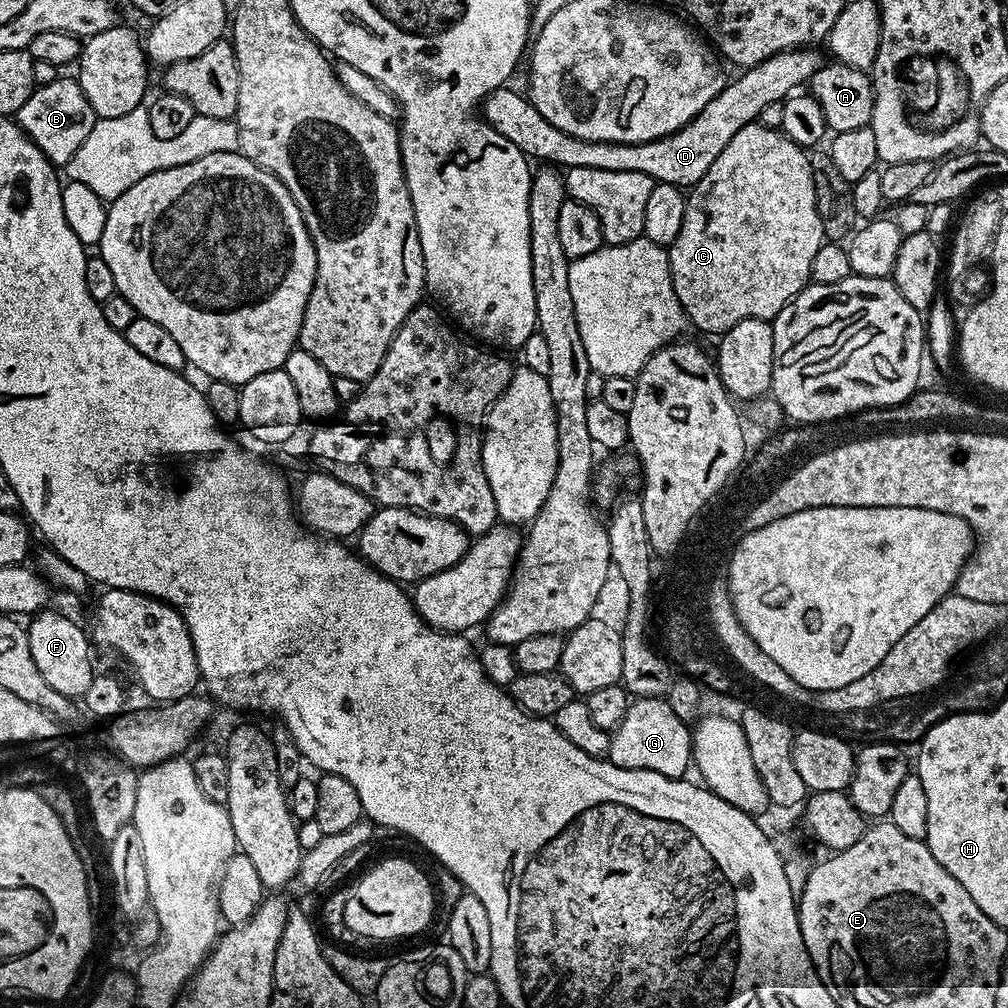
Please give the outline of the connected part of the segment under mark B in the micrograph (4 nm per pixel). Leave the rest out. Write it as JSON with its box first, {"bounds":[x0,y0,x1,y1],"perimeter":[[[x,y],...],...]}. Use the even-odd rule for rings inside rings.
{"bounds":[14,74,98,166],"perimeter":[[[60,74],[49,85],[33,88],[30,98],[14,114],[15,123],[42,150],[42,154],[53,166],[67,166],[70,158],[78,151],[78,146],[86,142],[86,134],[94,130],[98,117],[82,94],[79,79]]]}

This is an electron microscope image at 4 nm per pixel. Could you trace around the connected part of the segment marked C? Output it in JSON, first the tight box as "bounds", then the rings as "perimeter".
{"bounds":[668,122,826,334],"perimeter":[[[753,122],[742,126],[742,130],[738,130],[738,134],[734,134],[734,138],[730,138],[730,142],[726,142],[726,150],[722,150],[722,154],[718,154],[718,158],[714,158],[714,166],[710,166],[710,170],[706,170],[703,178],[697,184],[692,185],[684,202],[682,230],[668,248],[668,261],[672,271],[674,294],[678,294],[678,302],[693,329],[696,327],[701,328],[704,332],[723,334],[729,332],[734,326],[738,326],[738,322],[743,320],[771,321],[803,288],[808,287],[812,278],[810,266],[814,263],[814,254],[818,254],[818,246],[826,243],[816,205],[814,178],[808,157],[809,153],[801,145],[785,136],[781,129],[767,128],[764,124]]]}

